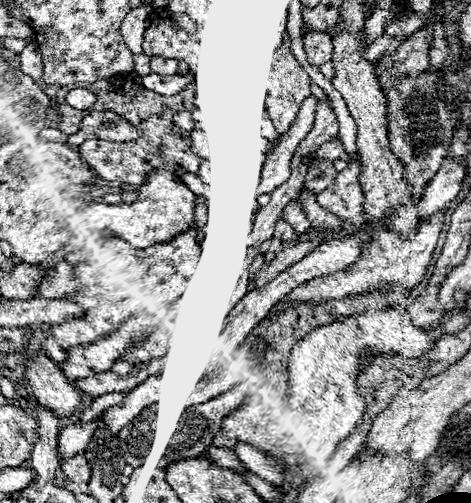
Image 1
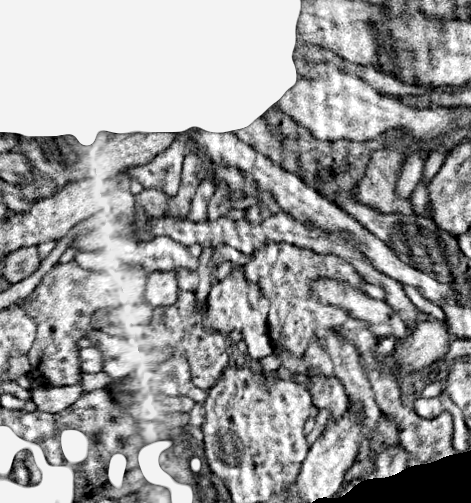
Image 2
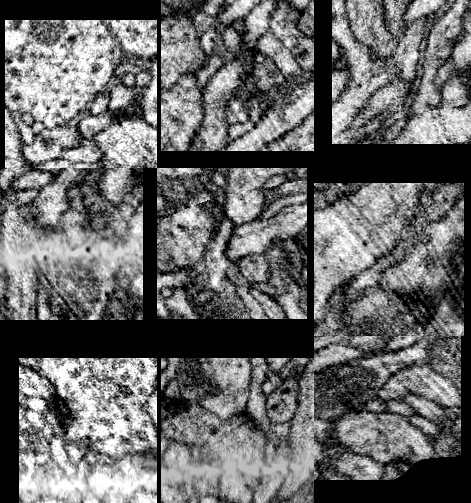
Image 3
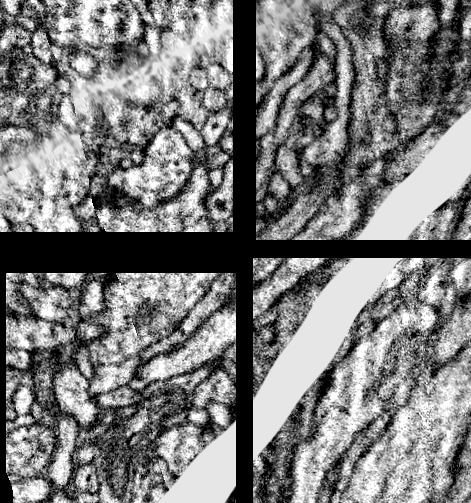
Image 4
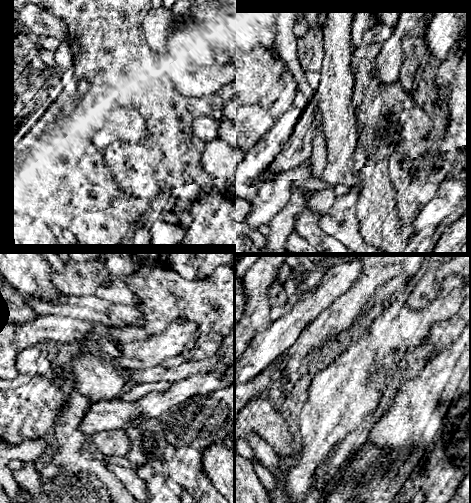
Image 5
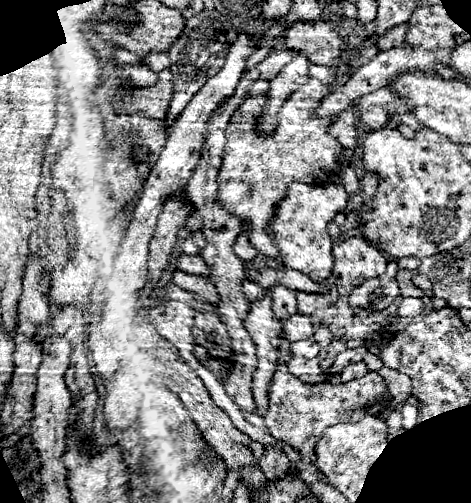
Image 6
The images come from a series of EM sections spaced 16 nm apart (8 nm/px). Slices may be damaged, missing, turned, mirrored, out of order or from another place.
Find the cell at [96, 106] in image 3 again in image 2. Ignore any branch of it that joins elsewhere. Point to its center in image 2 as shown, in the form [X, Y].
[272, 362]

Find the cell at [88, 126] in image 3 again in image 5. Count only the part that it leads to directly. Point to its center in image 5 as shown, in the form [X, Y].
[120, 266]

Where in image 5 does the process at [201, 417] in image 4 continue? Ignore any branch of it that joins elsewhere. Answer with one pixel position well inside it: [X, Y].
[244, 449]

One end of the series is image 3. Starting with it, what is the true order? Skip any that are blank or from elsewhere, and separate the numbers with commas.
3, 5, 2, 1, 6, 4

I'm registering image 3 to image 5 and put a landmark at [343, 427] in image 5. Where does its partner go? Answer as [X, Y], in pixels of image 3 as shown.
[354, 266]

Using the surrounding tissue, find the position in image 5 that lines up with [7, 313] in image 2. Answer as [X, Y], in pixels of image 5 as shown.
[268, 25]

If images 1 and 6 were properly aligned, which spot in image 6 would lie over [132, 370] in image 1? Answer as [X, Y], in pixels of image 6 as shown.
[249, 91]

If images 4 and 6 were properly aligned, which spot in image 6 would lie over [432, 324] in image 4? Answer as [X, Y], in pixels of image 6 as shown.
[57, 288]

